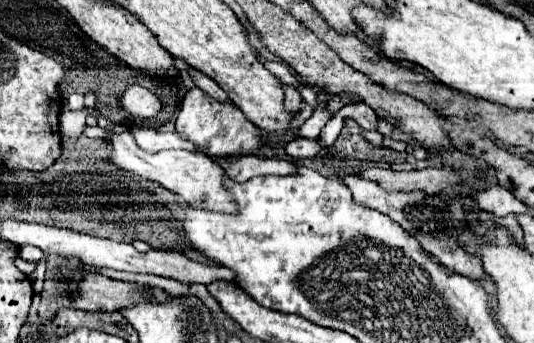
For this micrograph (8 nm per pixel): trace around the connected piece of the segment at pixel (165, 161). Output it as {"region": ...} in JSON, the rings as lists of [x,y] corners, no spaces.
{"region":[[[122,132],[114,136],[110,162],[124,170],[136,172],[142,178],[158,182],[166,190],[178,194],[186,204],[192,204],[196,208],[204,208],[210,212],[224,212],[224,214],[234,214],[238,210],[234,198],[224,188],[226,172],[210,156],[188,152],[188,150],[162,150],[158,154],[148,154],[136,146],[134,138],[128,132]]]}

